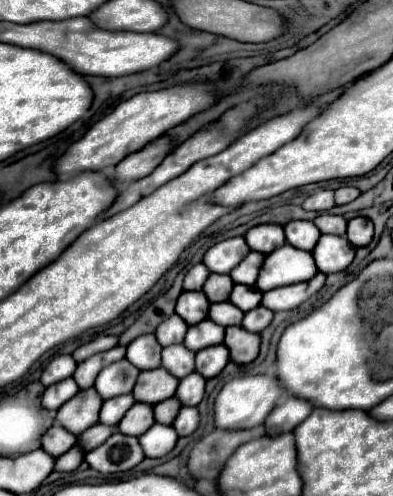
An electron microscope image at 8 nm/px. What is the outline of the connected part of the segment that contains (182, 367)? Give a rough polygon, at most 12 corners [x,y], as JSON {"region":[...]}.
{"region":[[183,343],[163,349],[163,367],[177,379],[195,371]]}

